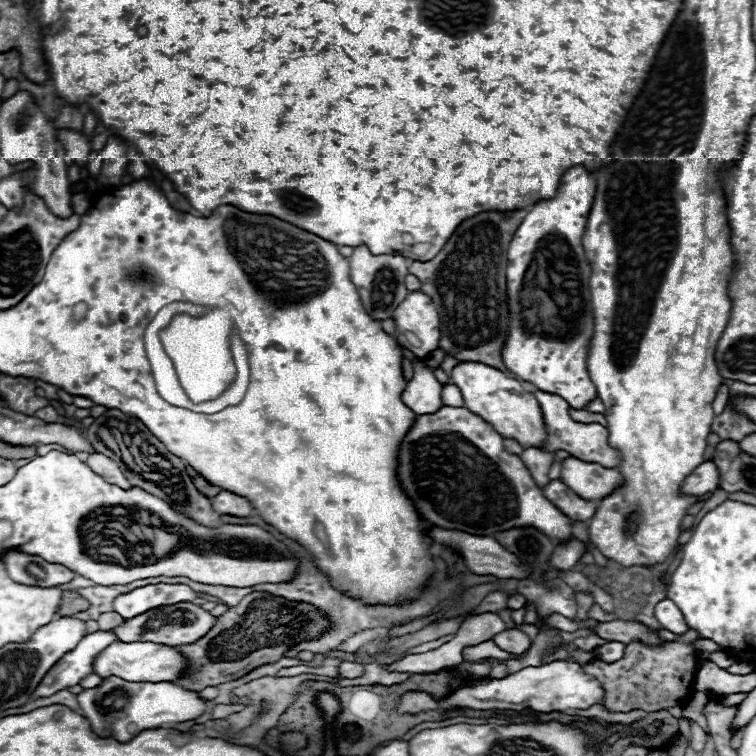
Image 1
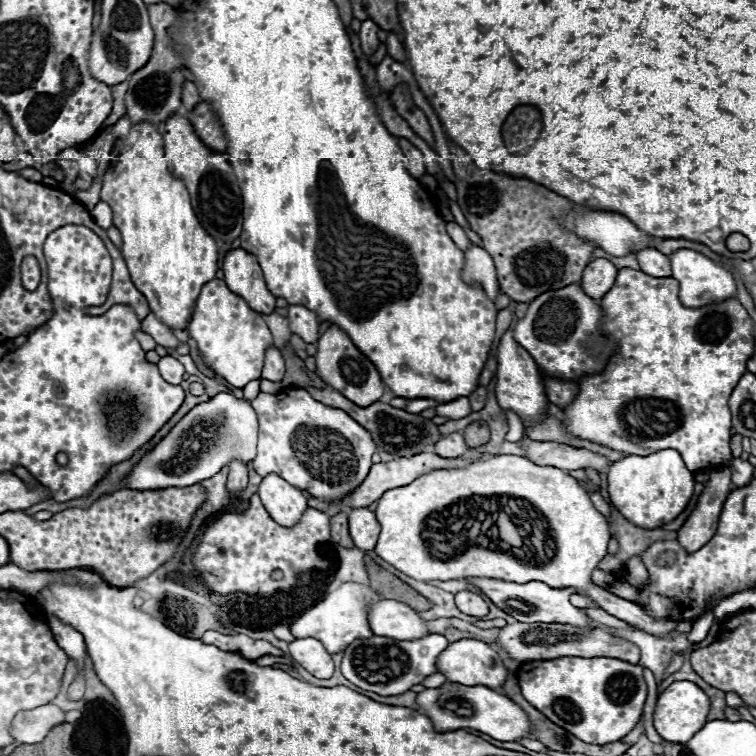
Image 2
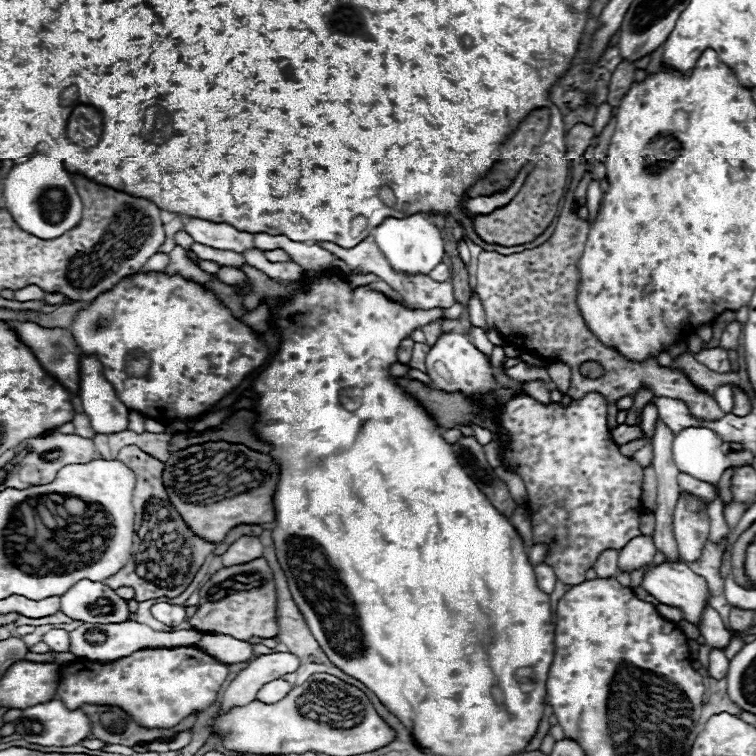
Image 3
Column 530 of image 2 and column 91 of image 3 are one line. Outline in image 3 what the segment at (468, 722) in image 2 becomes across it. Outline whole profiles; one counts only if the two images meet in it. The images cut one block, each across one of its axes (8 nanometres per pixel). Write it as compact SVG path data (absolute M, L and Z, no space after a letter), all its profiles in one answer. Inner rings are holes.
M50 700L46 704L36 704L26 710L22 710L22 716L16 720L16 734L20 734L22 740L40 744L40 746L74 746L88 738L92 732L88 716L78 710L68 710L60 700Z

